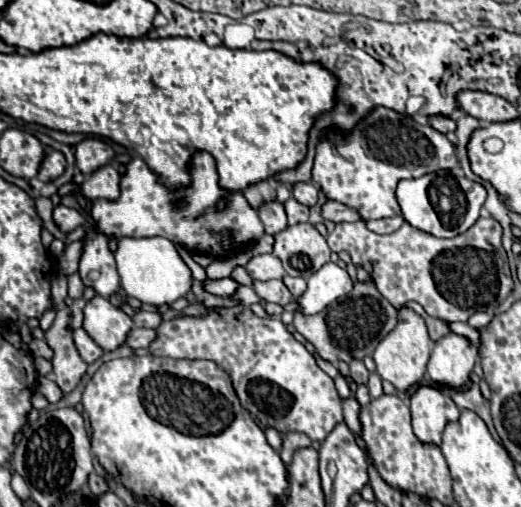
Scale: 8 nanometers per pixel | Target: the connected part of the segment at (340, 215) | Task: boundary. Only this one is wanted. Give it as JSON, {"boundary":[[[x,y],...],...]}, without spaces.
{"boundary":[[[327,201],[321,205],[321,215],[323,219],[327,221],[333,221],[333,223],[343,223],[343,221],[359,221],[359,213],[353,211],[351,207],[345,207],[343,203],[337,203],[337,201]]]}

